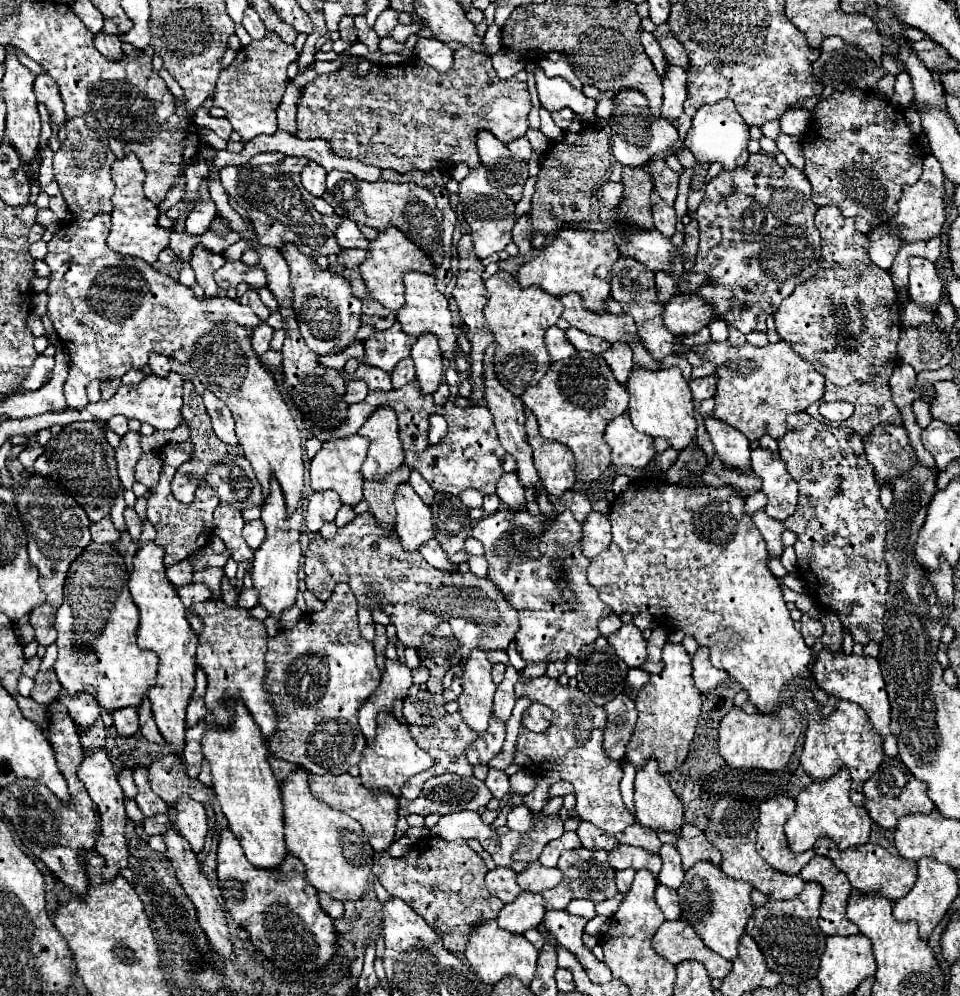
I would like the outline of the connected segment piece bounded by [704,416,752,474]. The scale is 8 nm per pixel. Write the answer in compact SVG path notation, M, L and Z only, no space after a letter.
M706 418L706 430L712 438L712 444L716 448L718 458L724 462L726 468L740 470L744 474L752 474L750 466L750 442L740 434L740 430L734 430L732 426L716 420L716 418Z

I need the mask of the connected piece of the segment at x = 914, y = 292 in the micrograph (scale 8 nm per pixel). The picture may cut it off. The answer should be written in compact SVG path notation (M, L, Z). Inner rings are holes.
M918 256L910 258L908 294L914 304L938 314L938 306L944 296L944 286L936 272L934 262L930 262L926 258L918 258Z

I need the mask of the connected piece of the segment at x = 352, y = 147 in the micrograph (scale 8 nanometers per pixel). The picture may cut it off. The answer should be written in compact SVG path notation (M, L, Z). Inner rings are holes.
M460 48L454 52L454 66L452 70L440 74L436 70L432 70L432 66L428 66L426 62L420 62L420 60L408 60L408 62L402 62L398 66L380 66L380 64L372 64L370 66L370 72L366 76L358 76L356 74L356 66L358 62L356 60L350 60L344 64L342 70L338 72L330 72L330 74L322 74L322 76L316 76L308 86L306 90L302 92L302 98L298 100L298 116L296 116L296 122L298 122L298 128L296 128L296 136L302 138L302 140L314 140L314 138L322 138L328 142L330 150L340 156L340 158L354 158L354 160L360 160L362 164L372 164L372 166L378 166L378 168L392 168L396 172L408 172L408 170L420 170L420 172L430 172L430 170L440 170L440 162L442 164L448 164L448 166L454 166L456 162L464 162L470 170L474 170L474 166L480 164L480 158L478 158L478 150L476 150L476 134L478 130L488 130L488 132L496 132L496 136L502 136L506 134L508 136L508 142L520 138L526 134L528 130L528 124L526 124L526 118L528 118L528 112L530 112L530 94L528 94L528 86L526 82L516 82L516 80L500 80L496 76L496 70L490 62L490 58L486 54L480 54L480 52L474 52L474 50L468 50L468 48Z

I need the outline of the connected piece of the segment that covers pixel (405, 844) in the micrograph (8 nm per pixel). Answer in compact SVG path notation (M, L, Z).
M402 836L402 838L398 838L398 840L396 840L388 850L390 850L390 854L392 854L392 856L405 856L408 854L411 846L411 840L406 838L406 836Z

